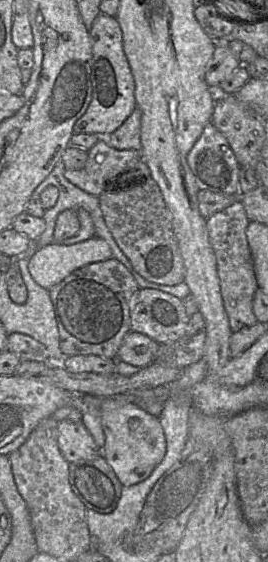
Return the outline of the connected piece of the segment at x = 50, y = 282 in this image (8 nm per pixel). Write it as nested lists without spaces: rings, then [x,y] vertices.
[[[93,236],[73,245],[52,242],[38,249],[29,260],[28,269],[41,287],[49,290],[76,269],[112,257],[108,243]]]

